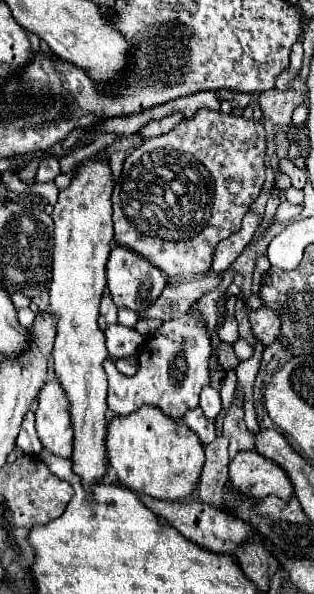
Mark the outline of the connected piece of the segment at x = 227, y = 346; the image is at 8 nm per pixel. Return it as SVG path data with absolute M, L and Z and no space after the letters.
M221 341L221 343L219 343L219 349L217 349L217 355L219 355L219 363L221 363L223 369L235 369L235 367L241 363L241 361L237 359L231 343Z

